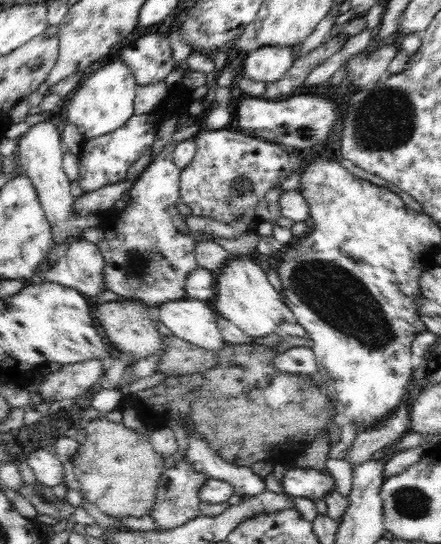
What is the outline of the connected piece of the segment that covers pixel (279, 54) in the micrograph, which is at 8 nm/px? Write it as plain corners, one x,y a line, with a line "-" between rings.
265,45
246,53
243,69
254,82
270,83
280,80
280,74
293,64
291,48
286,45

